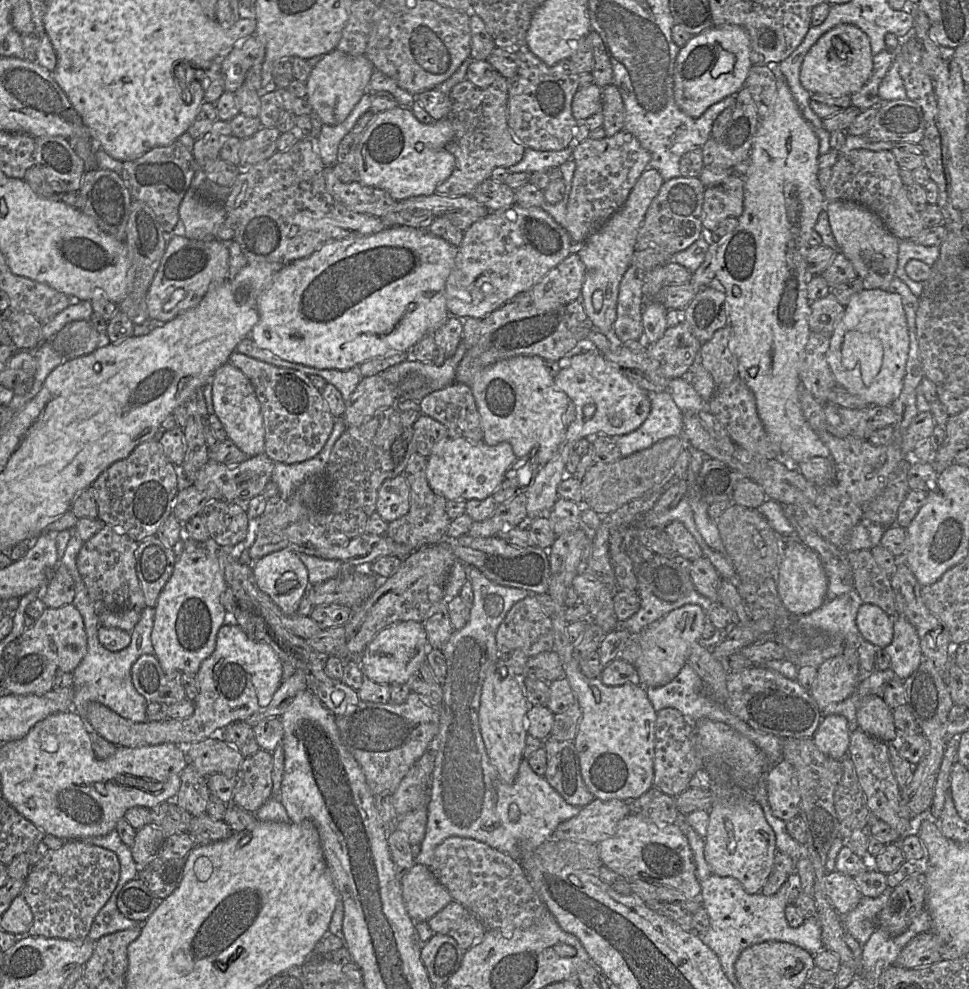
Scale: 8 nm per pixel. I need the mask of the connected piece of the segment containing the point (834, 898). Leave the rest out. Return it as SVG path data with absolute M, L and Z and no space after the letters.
M837 870L826 873L824 885L829 900L841 916L852 911L862 897L853 877Z

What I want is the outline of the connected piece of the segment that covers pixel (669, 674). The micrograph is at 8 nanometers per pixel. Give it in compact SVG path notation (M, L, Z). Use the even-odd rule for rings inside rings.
M685 604L649 624L638 635L640 656L634 667L644 688L664 686L687 664L692 646L702 638L705 612L696 604Z

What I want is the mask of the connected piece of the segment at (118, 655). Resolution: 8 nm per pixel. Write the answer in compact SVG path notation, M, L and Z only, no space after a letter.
M72 532L63 557L60 559L75 584L75 597L72 604L77 608L82 616L84 628L87 636L87 653L80 664L73 671L74 676L74 700L72 710L79 714L82 719L86 719L87 706L90 702L98 702L109 709L113 710L119 716L128 719L134 723L147 722L148 702L134 687L131 677L131 667L133 663L144 654L155 654L151 633L154 625L155 608L145 607L141 612L139 622L136 624L131 633L131 642L128 647L119 652L111 652L104 648L98 638L98 613L92 600L89 597L87 588L80 576L77 567L77 555L83 541Z

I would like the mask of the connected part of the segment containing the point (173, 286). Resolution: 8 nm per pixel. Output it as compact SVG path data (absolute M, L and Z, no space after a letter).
M174 235L166 244L160 265L146 295L149 320L165 323L179 313L195 307L209 288L228 279L229 249L217 239L194 240Z

